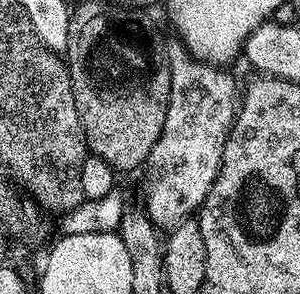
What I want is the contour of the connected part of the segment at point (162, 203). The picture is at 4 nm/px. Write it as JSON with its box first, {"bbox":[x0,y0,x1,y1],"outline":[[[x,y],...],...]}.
{"bbox":[144,40,239,232],"outline":[[[180,40],[165,42],[165,54],[169,57],[169,71],[171,72],[171,96],[167,104],[167,120],[163,120],[161,138],[155,140],[155,148],[151,148],[149,161],[149,179],[145,182],[144,213],[153,225],[168,232],[179,223],[192,219],[200,211],[206,196],[221,171],[221,161],[225,151],[225,142],[229,138],[229,131],[233,128],[233,119],[239,109],[239,86],[233,83],[228,69],[217,64],[198,62],[190,54],[189,49]]]}

